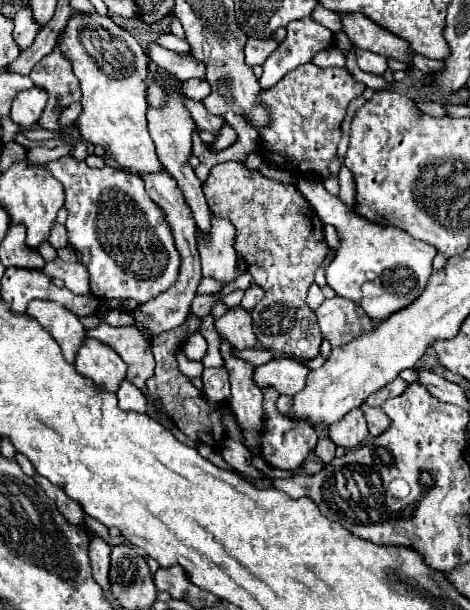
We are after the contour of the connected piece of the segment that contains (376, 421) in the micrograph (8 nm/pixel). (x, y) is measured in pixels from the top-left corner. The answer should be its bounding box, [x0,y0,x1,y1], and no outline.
[362,405,390,437]

